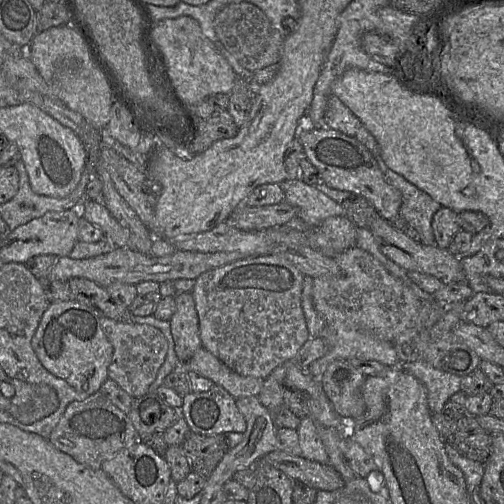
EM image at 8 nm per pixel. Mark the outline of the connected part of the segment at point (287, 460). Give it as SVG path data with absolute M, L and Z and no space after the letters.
M279 449L268 453L259 462L266 462L285 473L294 482L302 482L317 490L334 491L343 488L345 484L339 472L329 463L322 464Z

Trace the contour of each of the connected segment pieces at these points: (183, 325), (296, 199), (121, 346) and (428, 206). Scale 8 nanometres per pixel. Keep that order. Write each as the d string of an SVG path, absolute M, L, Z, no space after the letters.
M191 292L177 293L176 311L170 319L171 333L178 360L188 361L202 347L199 317Z
M300 179L287 181L284 185L284 202L297 207L297 218L310 227L319 226L325 219L345 215L341 203L352 193L330 188L325 183L316 187L305 184Z
M101 317L101 326L113 346L113 355L108 367L108 378L115 381L126 393L138 398L148 393L168 352L168 342L157 328L147 324L115 321Z
M377 160L377 164L386 182L402 195L399 217L405 219L418 232L422 244L435 246L431 222L436 211L440 209L440 204L404 177L384 166L381 160Z

